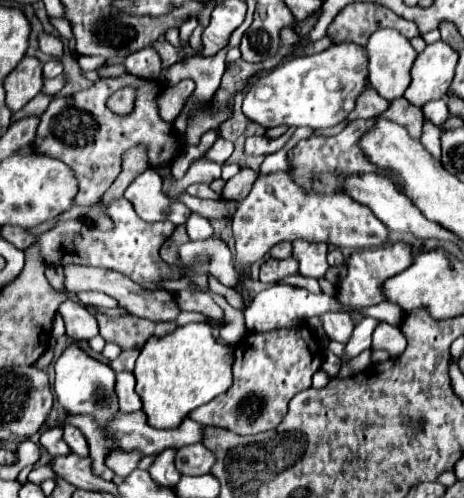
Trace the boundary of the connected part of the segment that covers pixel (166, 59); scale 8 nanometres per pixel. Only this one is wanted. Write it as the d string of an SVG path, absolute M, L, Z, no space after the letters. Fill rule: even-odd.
M158 41L158 43L156 43L156 45L152 45L152 47L160 53L160 57L162 57L162 65L164 65L164 67L168 67L168 65L172 65L172 63L180 61L180 57L178 57L176 49L174 49L170 43L166 43L166 41Z

